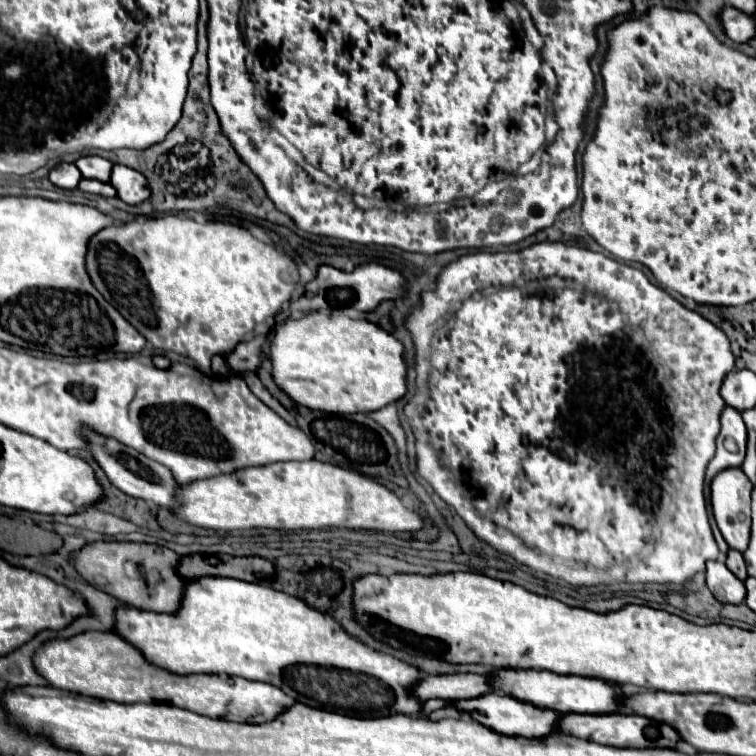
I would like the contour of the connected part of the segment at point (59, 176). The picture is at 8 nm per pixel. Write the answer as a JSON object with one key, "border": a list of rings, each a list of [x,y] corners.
{"border":[[[61,162],[57,166],[51,168],[49,172],[49,180],[59,186],[59,188],[65,188],[65,190],[73,190],[77,188],[79,180],[81,180],[81,172],[75,164],[67,164],[67,162]]]}

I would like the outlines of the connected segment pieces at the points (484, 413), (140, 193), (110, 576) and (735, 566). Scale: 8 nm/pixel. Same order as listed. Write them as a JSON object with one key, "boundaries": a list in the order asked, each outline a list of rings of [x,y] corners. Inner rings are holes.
{"boundaries":[[[[539,242],[539,244],[533,244],[533,246],[529,246],[529,248],[525,248],[525,250],[519,250],[519,252],[509,252],[509,251],[508,251],[508,252],[497,252],[497,253],[488,253],[488,252],[477,252],[477,253],[472,253],[472,254],[467,254],[467,255],[464,255],[464,256],[462,256],[462,257],[460,257],[460,258],[459,258],[459,259],[458,259],[458,260],[456,260],[456,261],[454,261],[454,262],[452,262],[452,263],[450,263],[450,264],[448,264],[448,265],[447,265],[447,266],[446,266],[446,267],[445,267],[445,268],[444,268],[444,269],[443,269],[443,270],[442,270],[442,272],[441,272],[441,275],[439,275],[439,277],[438,277],[438,278],[437,278],[437,280],[436,280],[436,282],[437,282],[437,283],[436,283],[436,289],[435,289],[435,290],[433,290],[433,291],[427,291],[427,292],[423,292],[423,293],[422,293],[422,294],[421,294],[421,296],[422,296],[422,297],[421,297],[421,299],[420,299],[420,300],[419,300],[419,304],[415,304],[415,306],[411,306],[411,308],[409,308],[409,312],[407,312],[407,314],[405,314],[405,328],[407,328],[407,330],[409,330],[409,332],[411,332],[411,336],[413,336],[413,342],[415,342],[415,352],[417,352],[417,354],[415,354],[415,371],[416,371],[416,374],[417,374],[417,378],[416,378],[416,394],[415,394],[415,396],[414,396],[414,397],[413,397],[413,398],[412,398],[412,399],[411,399],[411,400],[410,400],[410,401],[409,401],[409,402],[408,402],[408,403],[407,403],[407,404],[406,404],[406,405],[405,405],[405,407],[404,407],[404,413],[405,413],[405,415],[406,415],[406,417],[407,417],[407,418],[408,418],[408,421],[409,421],[409,423],[410,423],[410,425],[411,425],[411,427],[412,427],[412,431],[413,431],[413,434],[414,434],[414,436],[415,436],[415,439],[416,439],[416,442],[415,442],[415,446],[416,446],[416,452],[417,452],[417,460],[416,460],[416,464],[417,464],[417,472],[418,472],[418,474],[419,474],[419,475],[420,475],[420,476],[421,476],[421,477],[422,477],[422,478],[423,478],[423,479],[425,479],[425,480],[427,480],[427,482],[429,482],[429,484],[431,484],[431,486],[432,486],[432,488],[433,488],[433,490],[435,490],[435,492],[437,492],[437,494],[439,494],[439,496],[441,496],[441,500],[445,500],[445,502],[447,502],[447,504],[451,504],[451,506],[453,506],[453,508],[455,508],[455,512],[457,512],[457,514],[459,514],[459,516],[461,516],[461,518],[463,518],[463,520],[465,520],[465,524],[467,524],[467,526],[469,526],[469,528],[471,528],[471,530],[473,530],[473,532],[475,532],[475,536],[477,536],[477,538],[479,538],[479,540],[483,540],[483,542],[487,542],[487,544],[489,544],[489,546],[493,546],[493,548],[495,548],[495,550],[499,550],[499,552],[503,552],[503,554],[509,554],[509,556],[511,556],[511,558],[515,558],[515,560],[517,560],[517,562],[519,562],[519,563],[521,563],[521,564],[522,564],[522,565],[525,565],[525,566],[527,566],[527,568],[533,568],[533,570],[537,570],[537,572],[543,572],[543,574],[549,574],[549,576],[553,576],[553,578],[561,578],[561,580],[565,580],[565,582],[569,582],[569,584],[571,584],[571,586],[577,586],[577,588],[579,588],[579,586],[597,586],[597,584],[611,584],[611,582],[659,582],[659,584],[683,584],[683,582],[687,582],[687,580],[691,580],[691,578],[693,578],[693,576],[695,576],[695,574],[697,574],[697,572],[703,572],[703,570],[705,570],[705,562],[707,562],[707,560],[717,560],[717,556],[719,556],[719,546],[717,546],[717,542],[715,542],[715,538],[713,538],[713,532],[711,532],[711,524],[709,524],[709,514],[707,514],[707,502],[705,502],[705,494],[703,494],[703,486],[705,486],[705,468],[707,468],[707,464],[709,464],[709,460],[711,460],[711,458],[713,458],[713,454],[715,454],[715,438],[717,438],[717,434],[719,434],[719,416],[721,416],[721,410],[723,410],[723,408],[725,408],[725,400],[723,400],[723,398],[721,398],[721,394],[719,394],[719,388],[721,388],[721,382],[723,382],[723,378],[725,378],[725,376],[727,376],[727,374],[729,374],[729,372],[731,372],[731,370],[733,370],[733,368],[735,368],[735,356],[733,356],[733,352],[731,352],[731,350],[729,350],[729,348],[731,348],[731,346],[729,346],[729,338],[727,338],[727,336],[725,336],[725,332],[723,332],[723,330],[721,330],[721,328],[717,328],[717,326],[715,326],[715,324],[713,324],[713,322],[709,322],[709,320],[707,320],[707,318],[703,318],[703,316],[701,316],[701,314],[697,314],[697,312],[693,312],[693,310],[689,310],[689,308],[685,308],[685,306],[683,306],[683,304],[681,304],[681,302],[677,302],[677,300],[675,300],[675,298],[673,298],[673,296],[671,296],[671,294],[669,294],[669,292],[665,292],[665,290],[663,290],[663,288],[661,288],[661,286],[657,286],[657,284],[651,284],[651,282],[649,282],[649,278],[647,278],[647,276],[645,276],[645,274],[643,274],[643,272],[641,272],[641,270],[639,270],[639,268],[633,268],[633,266],[627,266],[627,264],[619,264],[619,262],[615,262],[615,260],[611,260],[611,258],[607,258],[607,256],[603,256],[603,254],[599,254],[599,252],[591,252],[591,250],[585,250],[585,248],[577,248],[577,246],[567,246],[567,244],[563,244],[563,242]],[[640,356],[642,356],[642,358],[643,358],[643,359],[645,359],[645,360],[646,360],[646,361],[648,361],[648,362],[645,362],[645,360],[641,360],[641,365],[639,365],[639,364],[640,364],[640,362],[635,362],[635,361],[636,361],[636,358],[637,358],[637,357],[640,357]],[[687,456],[689,456],[689,458],[691,458],[691,488],[689,488],[689,482],[687,482],[687,480],[685,480],[685,478],[687,478],[687,468],[689,468],[689,462],[687,462],[687,460],[685,460],[685,458],[687,458]],[[473,512],[475,512],[475,514],[479,514],[479,520],[471,520],[471,518],[473,518]],[[659,512],[661,512],[661,520],[665,520],[665,522],[667,522],[667,524],[669,524],[669,528],[667,528],[667,530],[661,530],[661,534],[659,534],[659,538],[657,538],[657,540],[655,540],[655,538],[653,538],[653,520],[655,520],[655,518],[657,518],[657,514],[659,514]],[[651,544],[655,544],[655,548],[653,548],[653,552],[651,552],[651,554],[647,554],[647,556],[645,556],[645,546],[651,546]]],[[[121,164],[113,166],[111,184],[117,190],[117,196],[127,204],[141,204],[151,194],[145,176],[141,176],[141,172],[135,172],[129,166],[121,166]]],[[[93,542],[71,554],[71,566],[95,588],[101,588],[109,596],[151,612],[175,612],[183,592],[183,580],[175,566],[179,556],[169,548],[157,544],[137,542]]],[[[729,550],[725,564],[727,564],[727,568],[729,568],[739,580],[745,580],[745,578],[747,578],[745,560],[743,560],[743,554],[741,554],[741,552],[737,552],[737,550]]]]}

